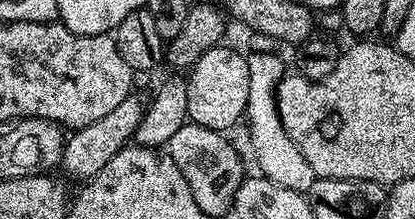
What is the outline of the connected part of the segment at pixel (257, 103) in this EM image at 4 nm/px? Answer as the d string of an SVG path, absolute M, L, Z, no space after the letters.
M251 52L246 54L250 71L249 97L245 112L248 122L250 144L259 166L259 173L276 185L285 186L295 192L307 193L316 177L302 152L294 146L294 142L286 134L281 119L278 118L276 106L276 85L286 74L283 60L272 52Z

